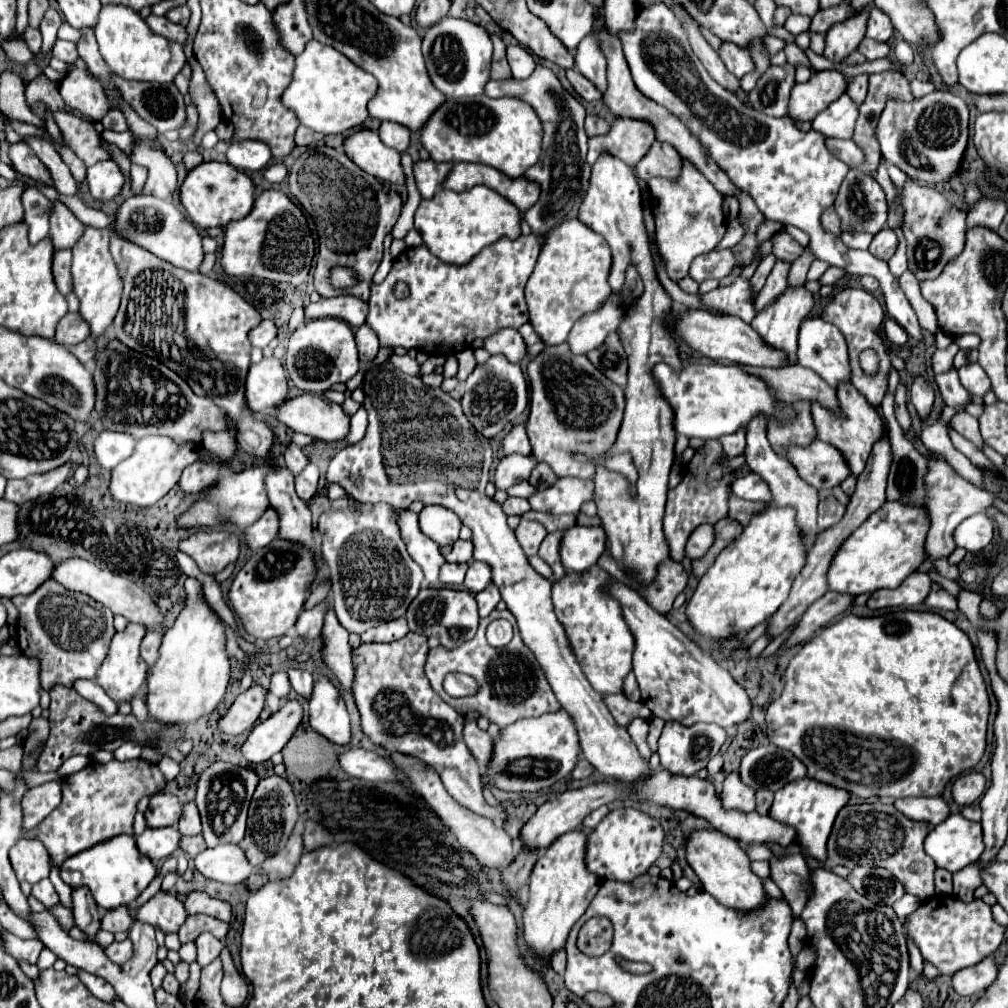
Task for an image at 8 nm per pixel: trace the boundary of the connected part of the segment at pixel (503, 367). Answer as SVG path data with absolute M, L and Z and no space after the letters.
M499 354L491 356L485 364L475 366L473 374L465 380L465 394L461 398L465 416L485 438L497 436L509 422L513 422L527 408L527 402L527 380L519 364L513 364Z

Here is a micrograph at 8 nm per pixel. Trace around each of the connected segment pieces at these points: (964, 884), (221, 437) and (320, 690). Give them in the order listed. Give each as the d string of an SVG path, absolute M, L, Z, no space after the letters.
M969 864L969 866L965 866L965 870L953 874L953 896L963 902L971 902L973 892L979 886L983 886L983 882L981 882L977 864Z
M205 430L205 434L203 434L203 444L207 444L207 450L219 454L223 460L237 454L237 446L235 446L233 434L227 432L227 430L225 430L225 432Z
M319 676L309 696L309 724L335 744L349 744L351 728L345 700L327 676Z

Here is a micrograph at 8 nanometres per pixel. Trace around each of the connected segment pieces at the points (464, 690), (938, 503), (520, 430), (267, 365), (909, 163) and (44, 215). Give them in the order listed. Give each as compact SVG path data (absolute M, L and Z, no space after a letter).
M449 674L445 678L443 686L451 696L473 696L479 690L477 680L467 674Z
M943 458L929 460L929 474L925 474L925 482L929 482L929 494L925 498L925 506L929 506L927 510L931 514L931 530L925 544L927 554L933 560L949 558L955 550L953 530L957 528L957 524L977 512L985 512L985 506L993 506L993 496L987 490L975 488L965 478L961 478Z
M525 422L513 426L513 430L505 436L503 450L505 450L505 454L513 454L513 452L519 452L519 454L525 454L525 456L531 454L529 438L525 434Z
M263 358L259 364L249 366L249 374L245 380L245 402L249 410L253 412L271 412L273 406L279 406L283 400L287 400L287 380L285 370L277 358Z
M935 90L915 102L887 102L877 140L883 158L901 168L909 178L925 184L945 184L961 174L961 162L969 140L969 106L951 92Z
M29 186L23 194L25 206L25 222L29 224L29 240L35 244L49 234L49 216L53 212L55 202L45 198L35 186Z

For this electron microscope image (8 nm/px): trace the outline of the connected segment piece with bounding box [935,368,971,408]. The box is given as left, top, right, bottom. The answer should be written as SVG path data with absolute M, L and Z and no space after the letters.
M951 368L945 374L935 374L935 382L941 390L941 396L945 400L947 406L967 406L969 404L969 392L961 386L959 378L957 378L957 368Z

